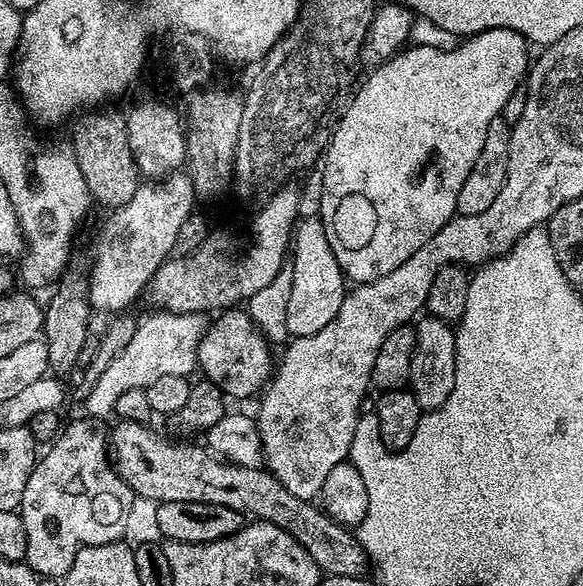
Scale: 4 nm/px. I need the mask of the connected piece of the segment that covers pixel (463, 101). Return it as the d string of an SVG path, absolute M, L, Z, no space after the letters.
M491 28L485 32L477 32L476 35L467 37L463 42L457 43L456 47L450 50L438 50L430 46L405 47L403 50L391 56L385 64L371 69L364 80L364 85L356 92L352 101L347 101L348 109L344 116L339 117L338 123L332 133L332 141L322 157L324 164L324 193L320 196L320 210L318 217L323 222L326 236L330 240L330 247L334 257L338 260L338 266L344 272L349 281L356 284L365 284L371 280L382 278L390 274L390 270L398 270L414 250L422 250L442 226L446 226L457 215L456 199L467 175L474 167L474 162L485 145L486 130L490 122L501 115L502 109L506 106L506 98L514 94L525 83L526 73L530 67L530 55L528 56L529 41L525 40L522 34L518 34L509 28Z

